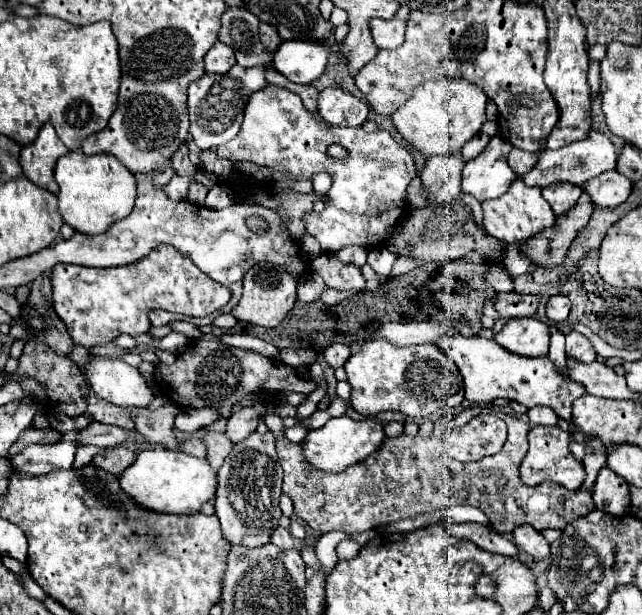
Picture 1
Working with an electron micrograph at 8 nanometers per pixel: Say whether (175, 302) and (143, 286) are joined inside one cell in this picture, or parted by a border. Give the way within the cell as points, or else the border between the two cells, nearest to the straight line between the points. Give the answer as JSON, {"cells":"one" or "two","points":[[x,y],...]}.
{"cells":"one","points":[[177,291]]}

